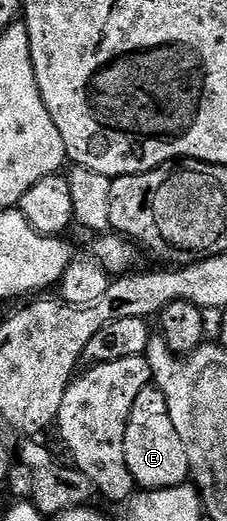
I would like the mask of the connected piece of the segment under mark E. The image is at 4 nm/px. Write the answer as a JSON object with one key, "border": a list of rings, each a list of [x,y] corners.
{"border":[[[149,385],[138,393],[138,401],[134,401],[134,409],[130,409],[130,417],[126,425],[126,465],[130,465],[132,482],[137,488],[157,491],[167,487],[178,487],[187,484],[190,479],[190,457],[186,457],[186,449],[178,433],[174,433],[174,421],[170,421],[170,409],[166,405],[166,397],[155,385]]]}

